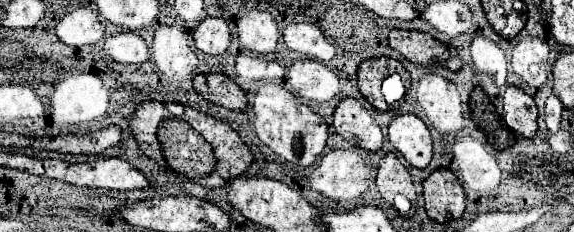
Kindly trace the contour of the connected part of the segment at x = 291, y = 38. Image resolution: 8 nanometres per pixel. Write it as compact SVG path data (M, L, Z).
M291 22L285 28L281 28L281 32L283 32L283 42L289 50L301 52L317 60L321 60L321 44L331 44L323 36L319 26L309 22Z

